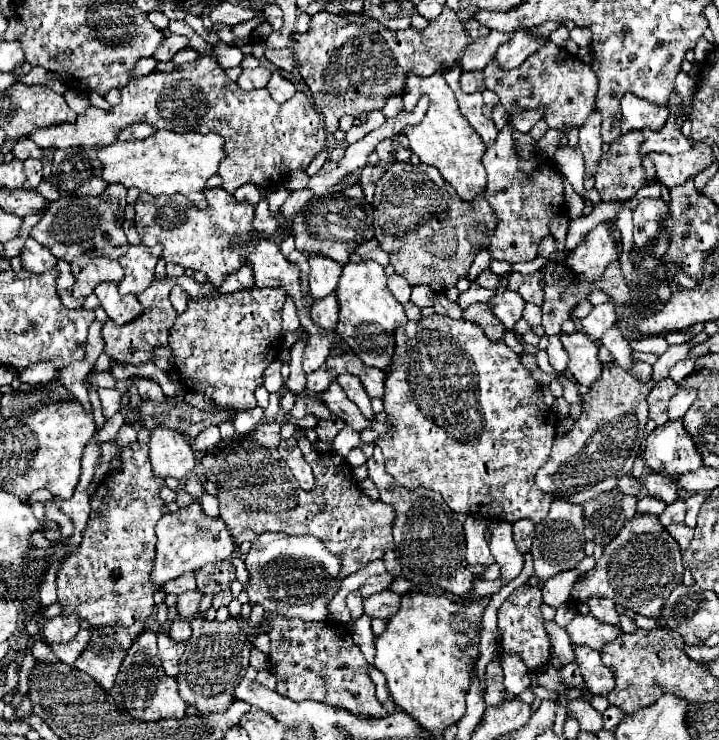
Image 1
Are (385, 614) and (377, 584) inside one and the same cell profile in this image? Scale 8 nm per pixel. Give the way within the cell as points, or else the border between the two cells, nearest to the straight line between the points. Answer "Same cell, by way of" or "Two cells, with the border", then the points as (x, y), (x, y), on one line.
Two cells, with the border (364, 599), (368, 598), (369, 596), (373, 596), (373, 594), (380, 594), (381, 592), (383, 592), (383, 590), (389, 589)

